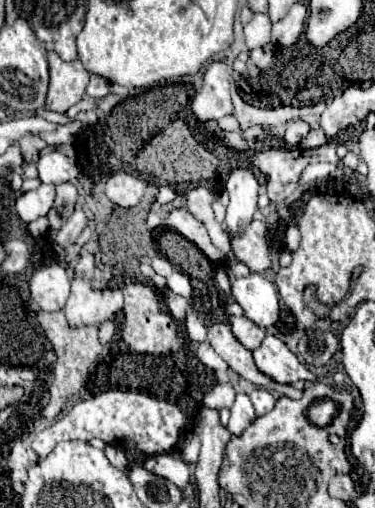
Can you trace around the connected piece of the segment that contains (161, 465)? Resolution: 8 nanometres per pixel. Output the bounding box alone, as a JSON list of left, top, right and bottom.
[143,453,189,491]

